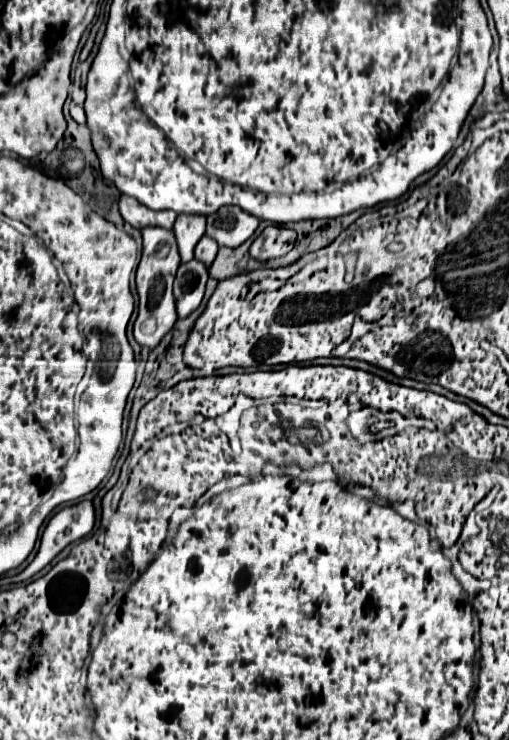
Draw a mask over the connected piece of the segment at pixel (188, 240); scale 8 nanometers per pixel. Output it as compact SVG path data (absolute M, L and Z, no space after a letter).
M193 216L177 218L173 232L181 254L181 264L185 264L193 258L193 248L205 234L205 218L193 218Z

